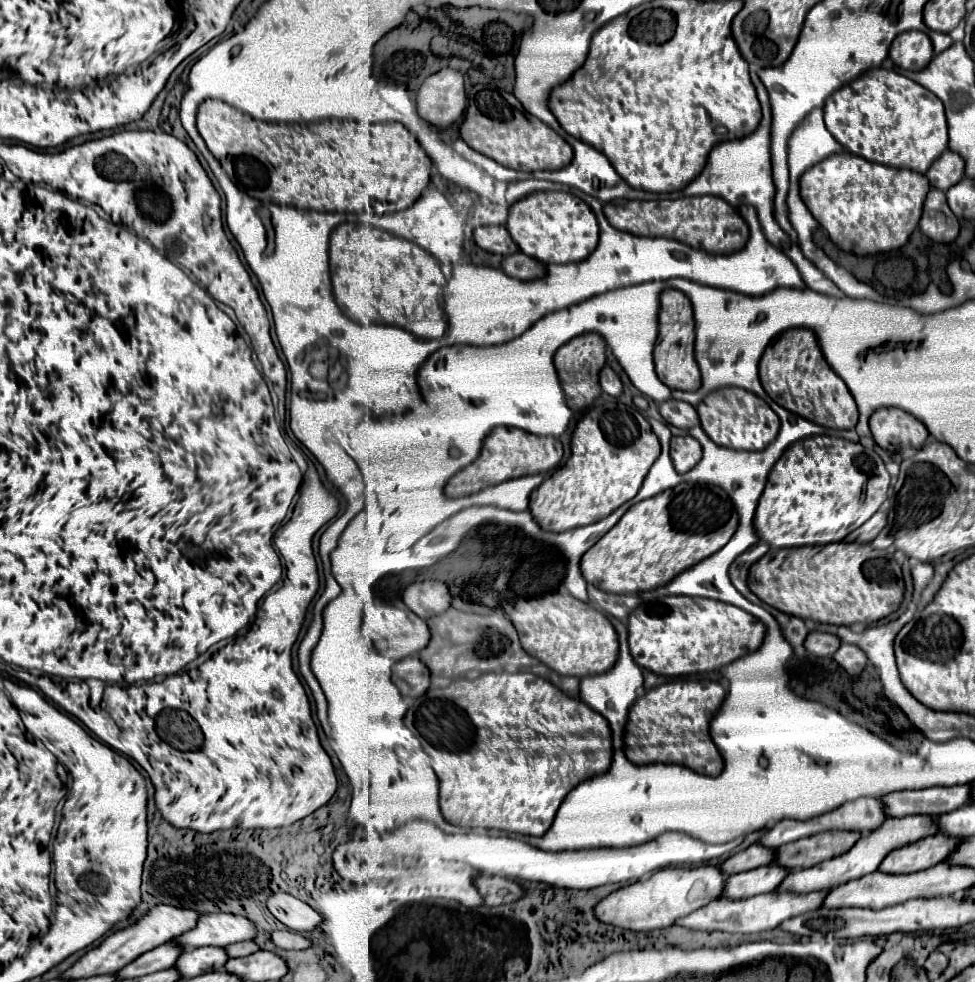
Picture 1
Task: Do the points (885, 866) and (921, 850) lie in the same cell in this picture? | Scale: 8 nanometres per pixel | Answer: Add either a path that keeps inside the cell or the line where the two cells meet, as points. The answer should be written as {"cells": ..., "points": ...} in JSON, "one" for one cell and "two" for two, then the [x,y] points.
{"cells":"one","points":[[896,866]]}

